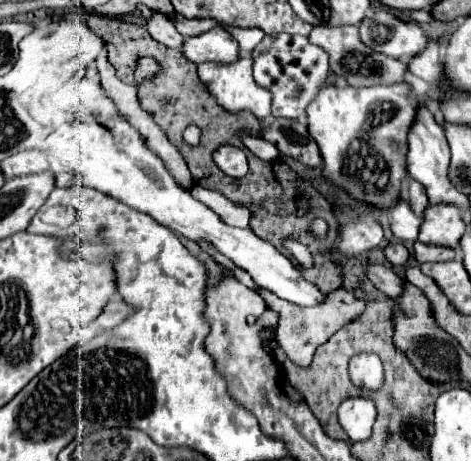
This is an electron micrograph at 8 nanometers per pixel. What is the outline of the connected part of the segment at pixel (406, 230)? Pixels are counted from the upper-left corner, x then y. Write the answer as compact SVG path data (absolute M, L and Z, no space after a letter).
M406 195L398 197L398 209L390 211L390 227L392 233L400 241L416 241L422 223L422 217L414 215Z

